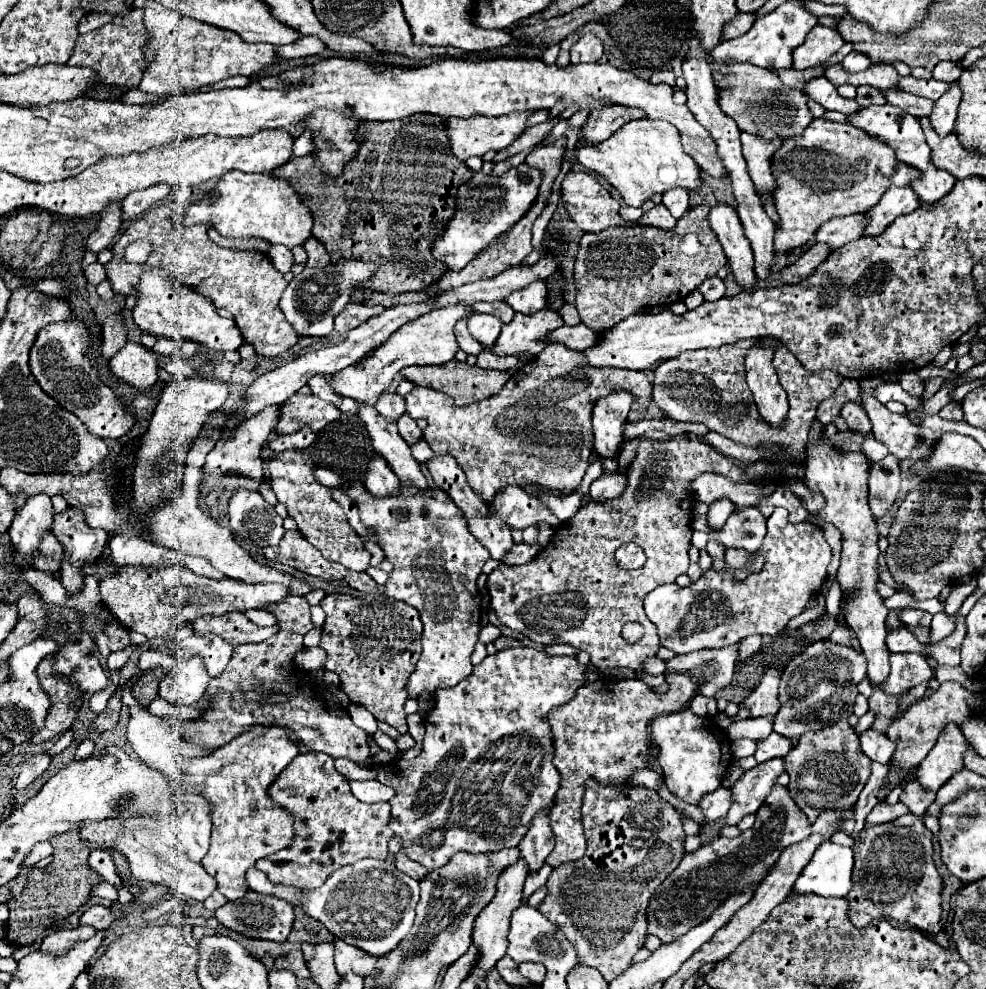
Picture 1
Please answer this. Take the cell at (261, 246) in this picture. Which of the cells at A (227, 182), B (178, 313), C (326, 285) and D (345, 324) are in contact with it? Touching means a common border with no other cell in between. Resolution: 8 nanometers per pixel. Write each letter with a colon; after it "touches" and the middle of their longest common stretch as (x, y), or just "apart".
A: touches (239, 237)
B: apart
C: apart
D: apart

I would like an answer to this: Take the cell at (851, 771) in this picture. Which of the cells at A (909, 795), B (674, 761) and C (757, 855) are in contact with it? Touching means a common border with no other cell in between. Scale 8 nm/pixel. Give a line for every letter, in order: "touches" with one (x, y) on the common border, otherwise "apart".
A: apart
B: apart
C: touches (798, 806)

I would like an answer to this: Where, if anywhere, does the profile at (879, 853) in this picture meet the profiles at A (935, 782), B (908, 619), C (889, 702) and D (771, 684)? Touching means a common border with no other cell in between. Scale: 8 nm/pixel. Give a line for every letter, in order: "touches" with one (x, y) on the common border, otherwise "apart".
A: apart
B: apart
C: apart
D: apart

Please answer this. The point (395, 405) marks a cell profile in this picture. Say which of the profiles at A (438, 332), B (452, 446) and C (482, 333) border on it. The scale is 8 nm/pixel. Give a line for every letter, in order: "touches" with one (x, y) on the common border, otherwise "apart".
A: touches (378, 399)
B: touches (405, 405)
C: apart

